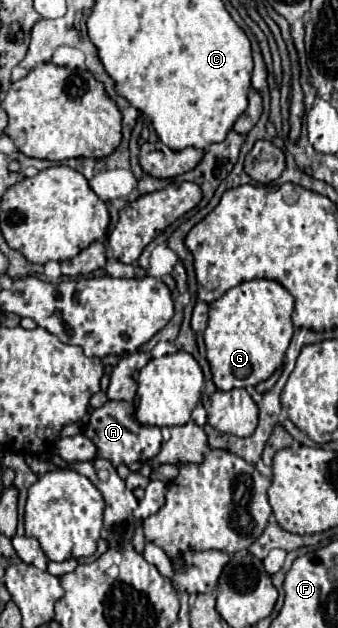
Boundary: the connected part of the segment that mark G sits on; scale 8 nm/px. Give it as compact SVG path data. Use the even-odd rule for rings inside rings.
M275 280L241 282L209 304L209 324L203 338L217 390L257 386L282 366L293 336L291 314L293 296Z

